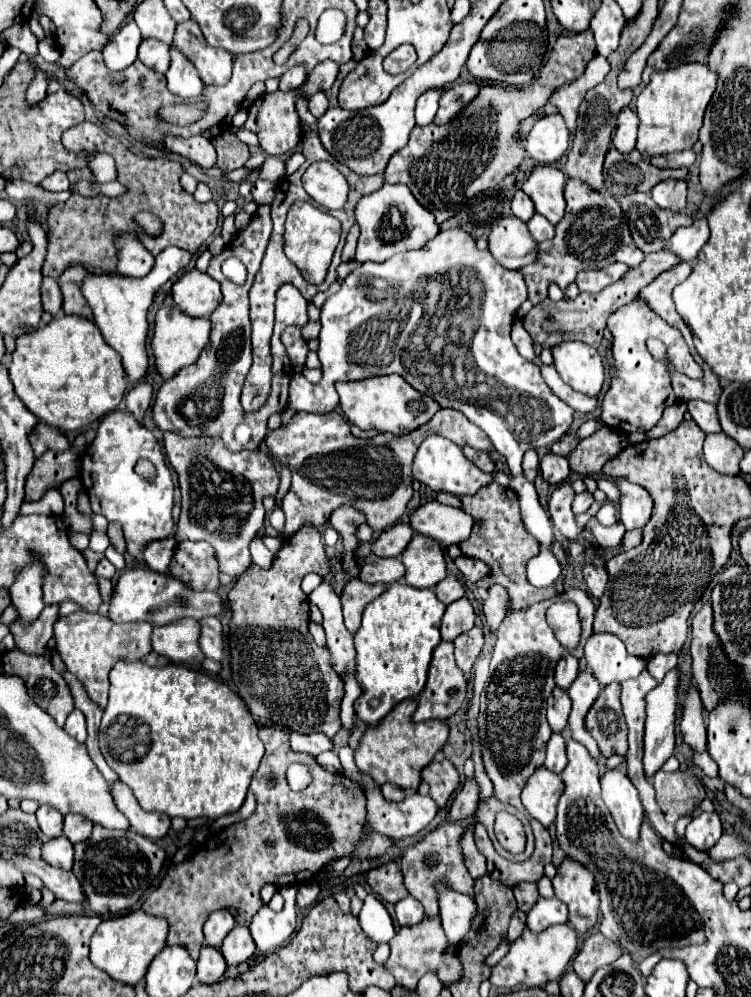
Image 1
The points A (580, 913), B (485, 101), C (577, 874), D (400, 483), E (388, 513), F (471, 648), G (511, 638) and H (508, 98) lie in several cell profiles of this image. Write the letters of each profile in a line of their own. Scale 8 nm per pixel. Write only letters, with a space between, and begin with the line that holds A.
A C
B H
D E
F
G

